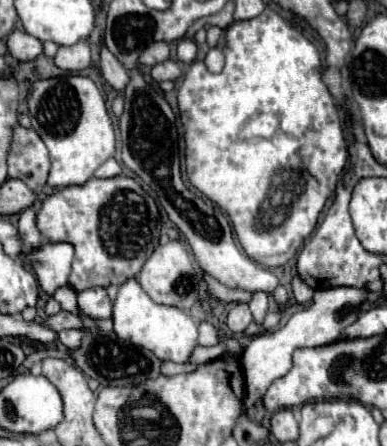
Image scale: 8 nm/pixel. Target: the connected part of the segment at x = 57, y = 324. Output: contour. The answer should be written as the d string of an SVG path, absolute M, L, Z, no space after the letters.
M59 311L57 315L49 317L47 325L53 331L61 331L61 329L83 329L83 321L79 319L79 315L69 313L69 311Z

